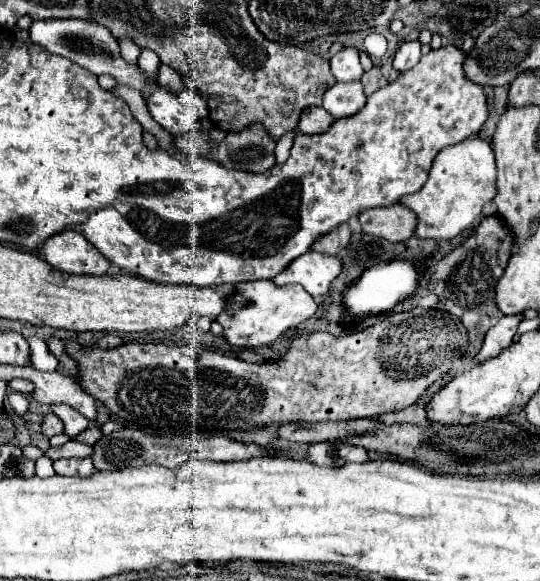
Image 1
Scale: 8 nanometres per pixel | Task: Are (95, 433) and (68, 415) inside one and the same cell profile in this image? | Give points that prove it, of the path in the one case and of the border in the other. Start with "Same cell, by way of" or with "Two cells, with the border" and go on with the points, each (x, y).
Two cells, with the border (75, 440), (75, 438), (80, 433), (82, 433), (82, 431), (85, 431), (91, 425)

